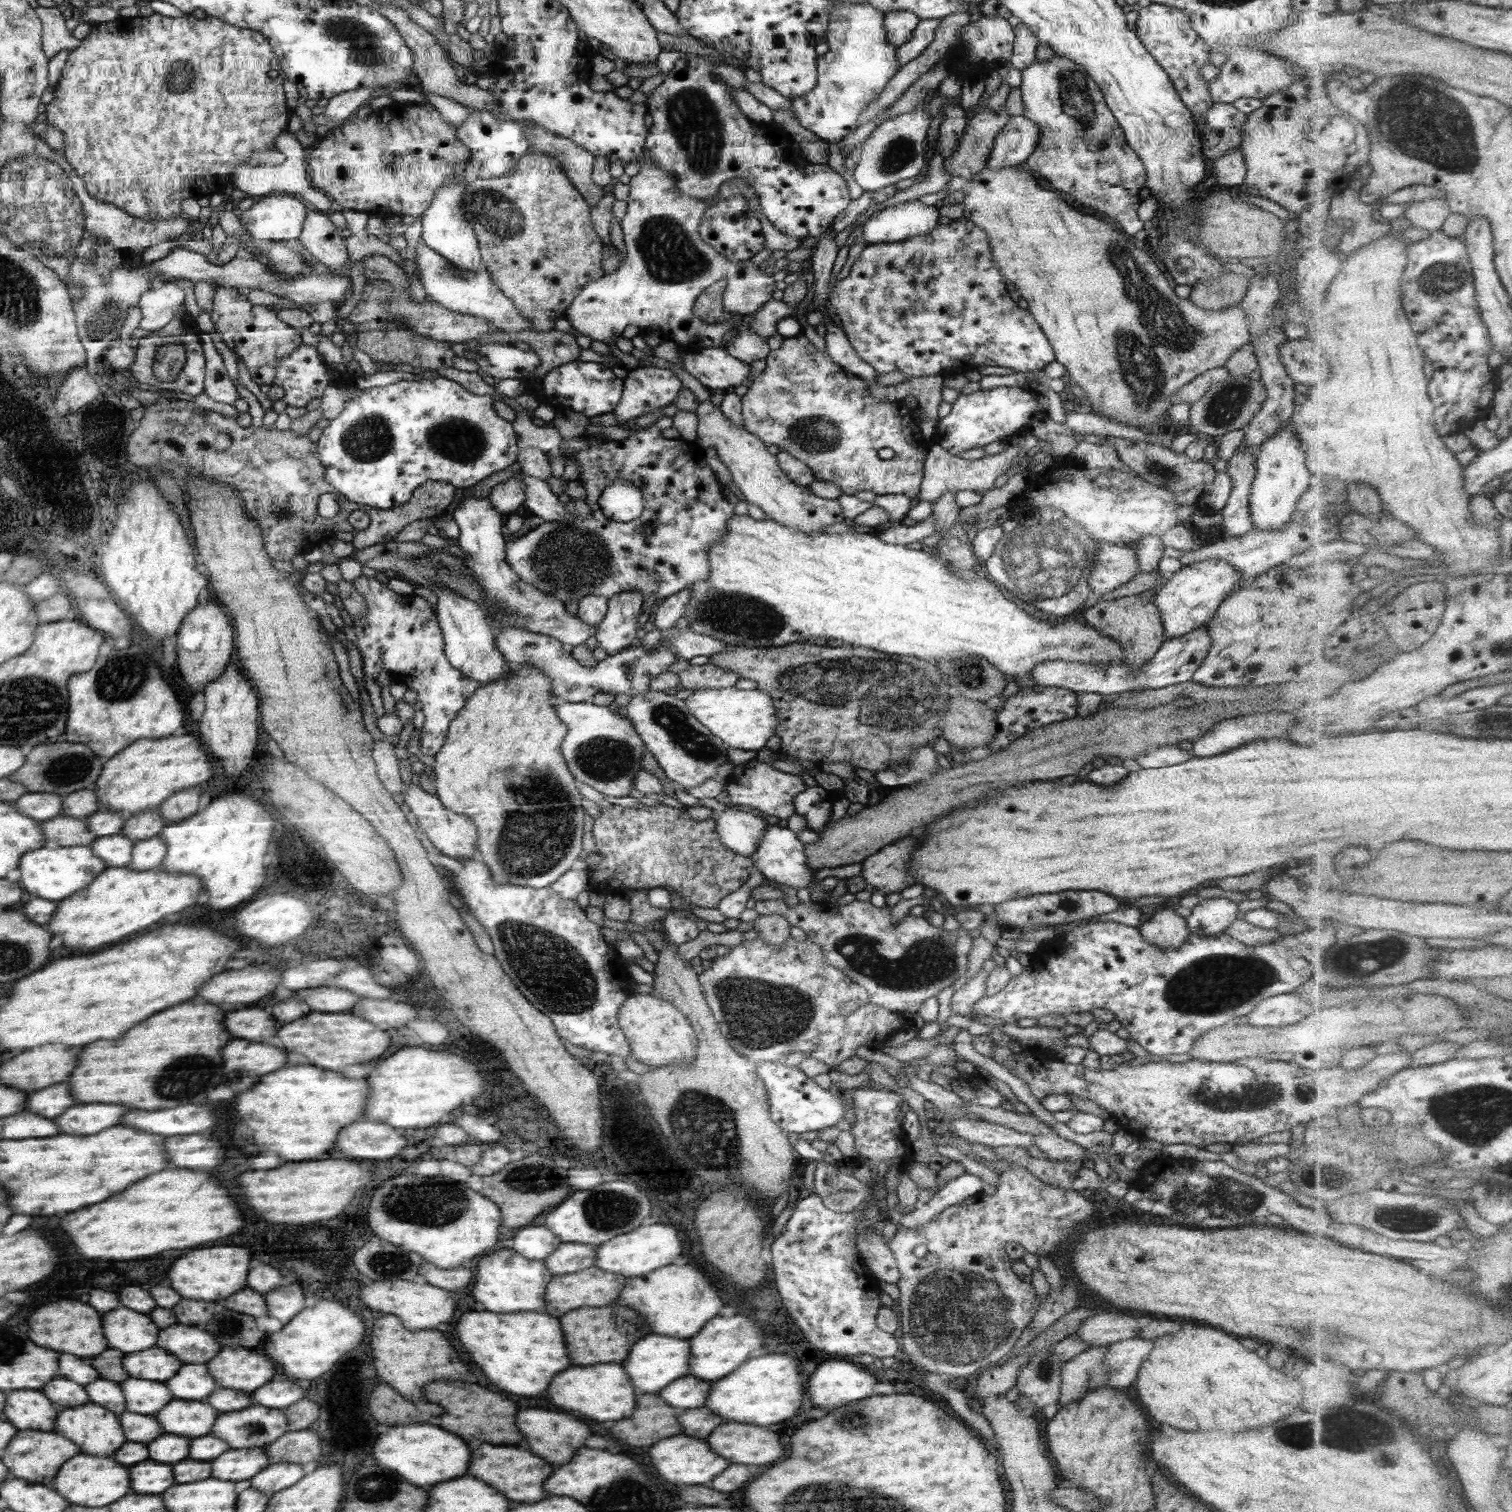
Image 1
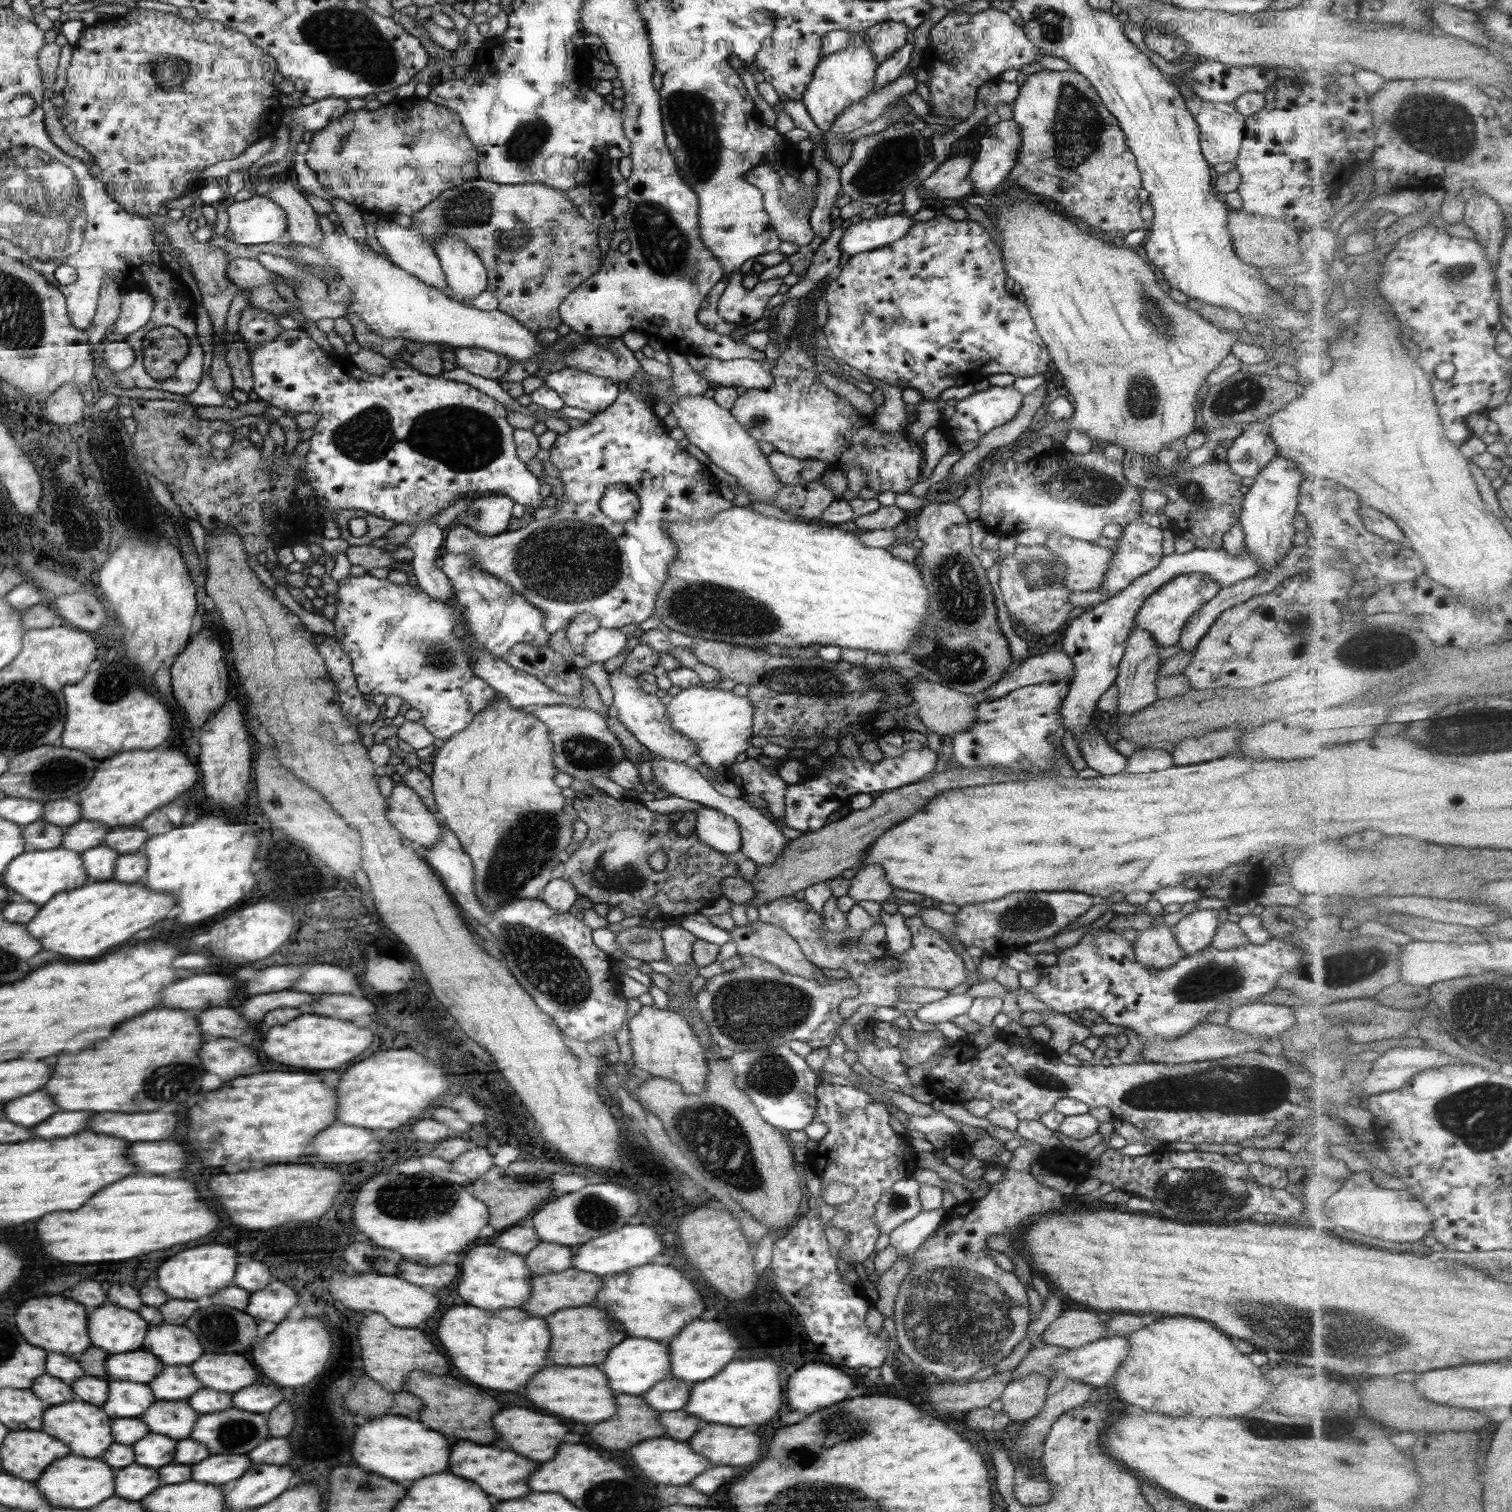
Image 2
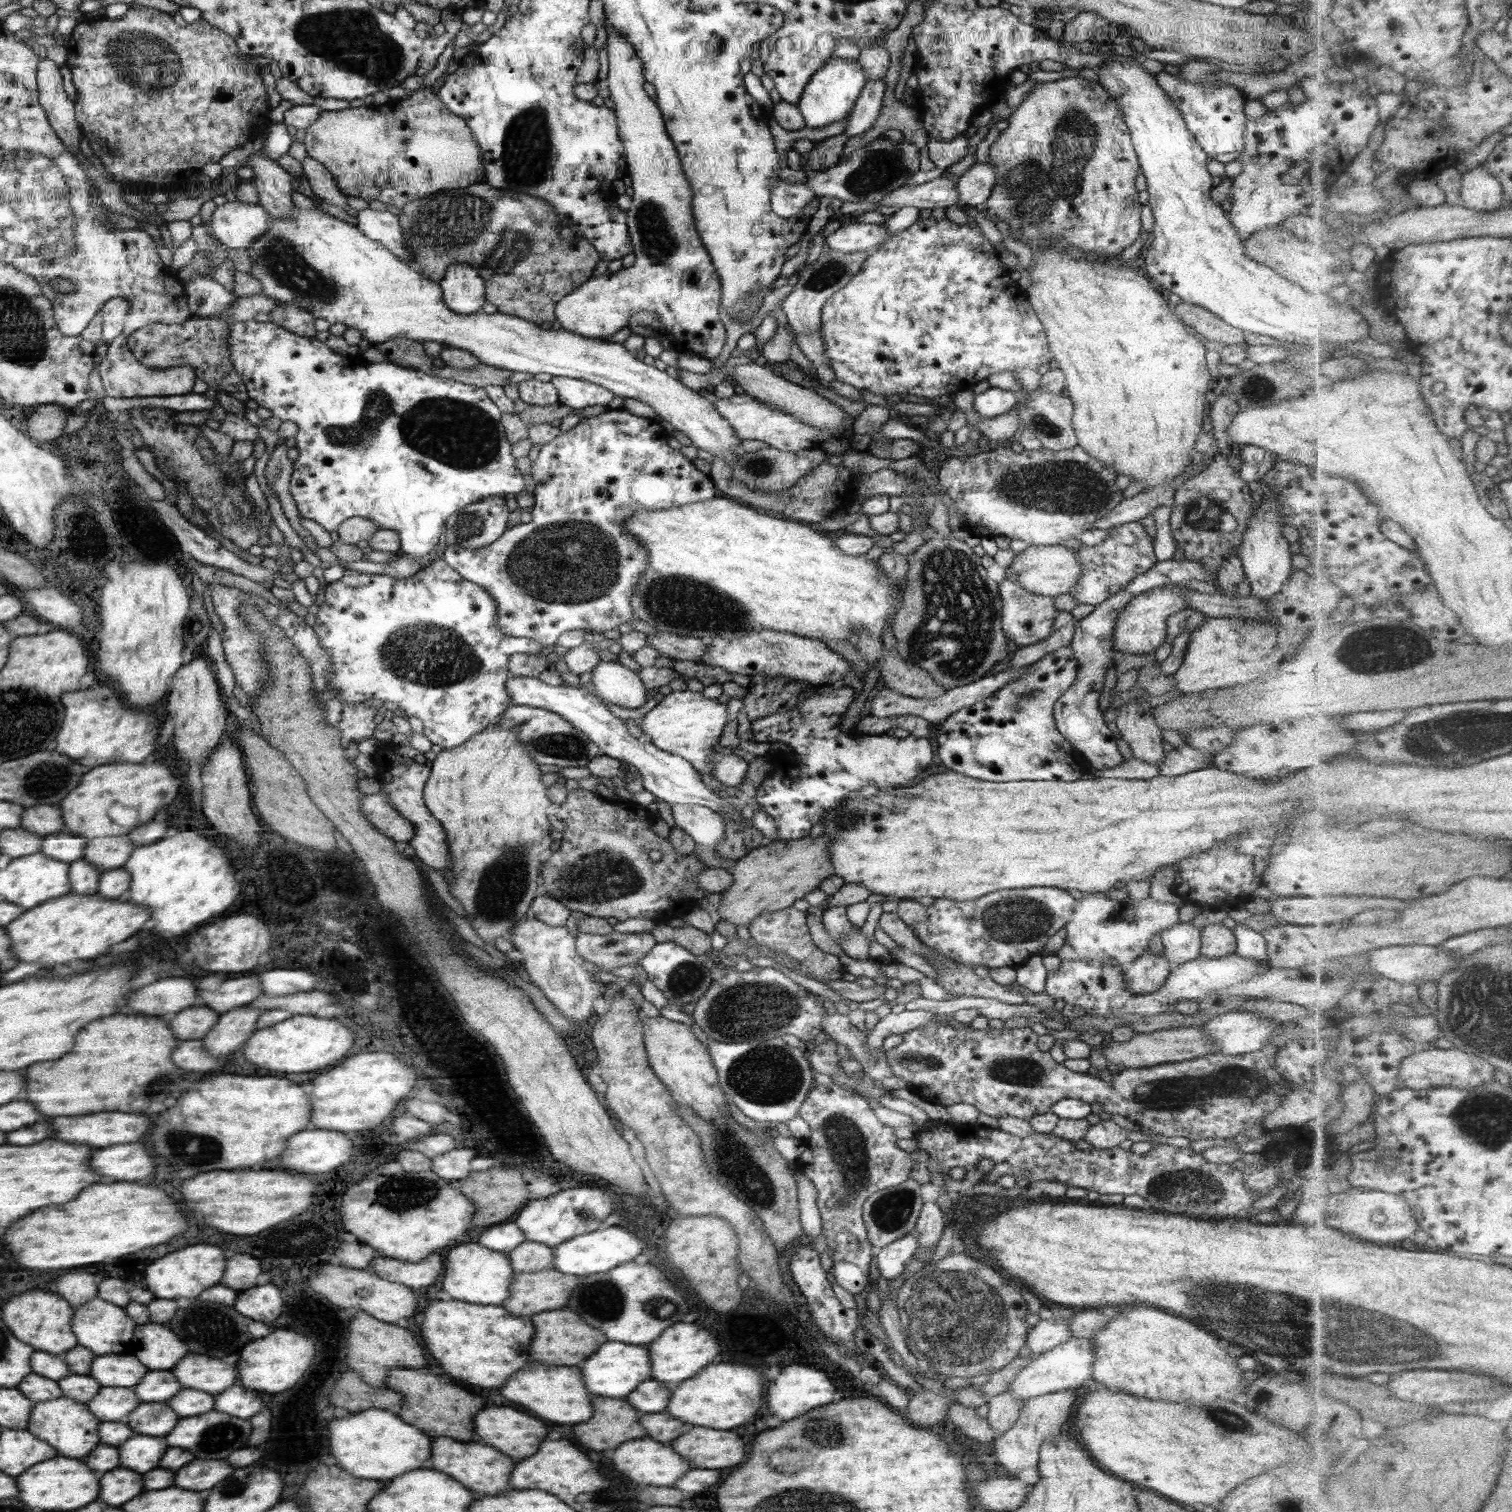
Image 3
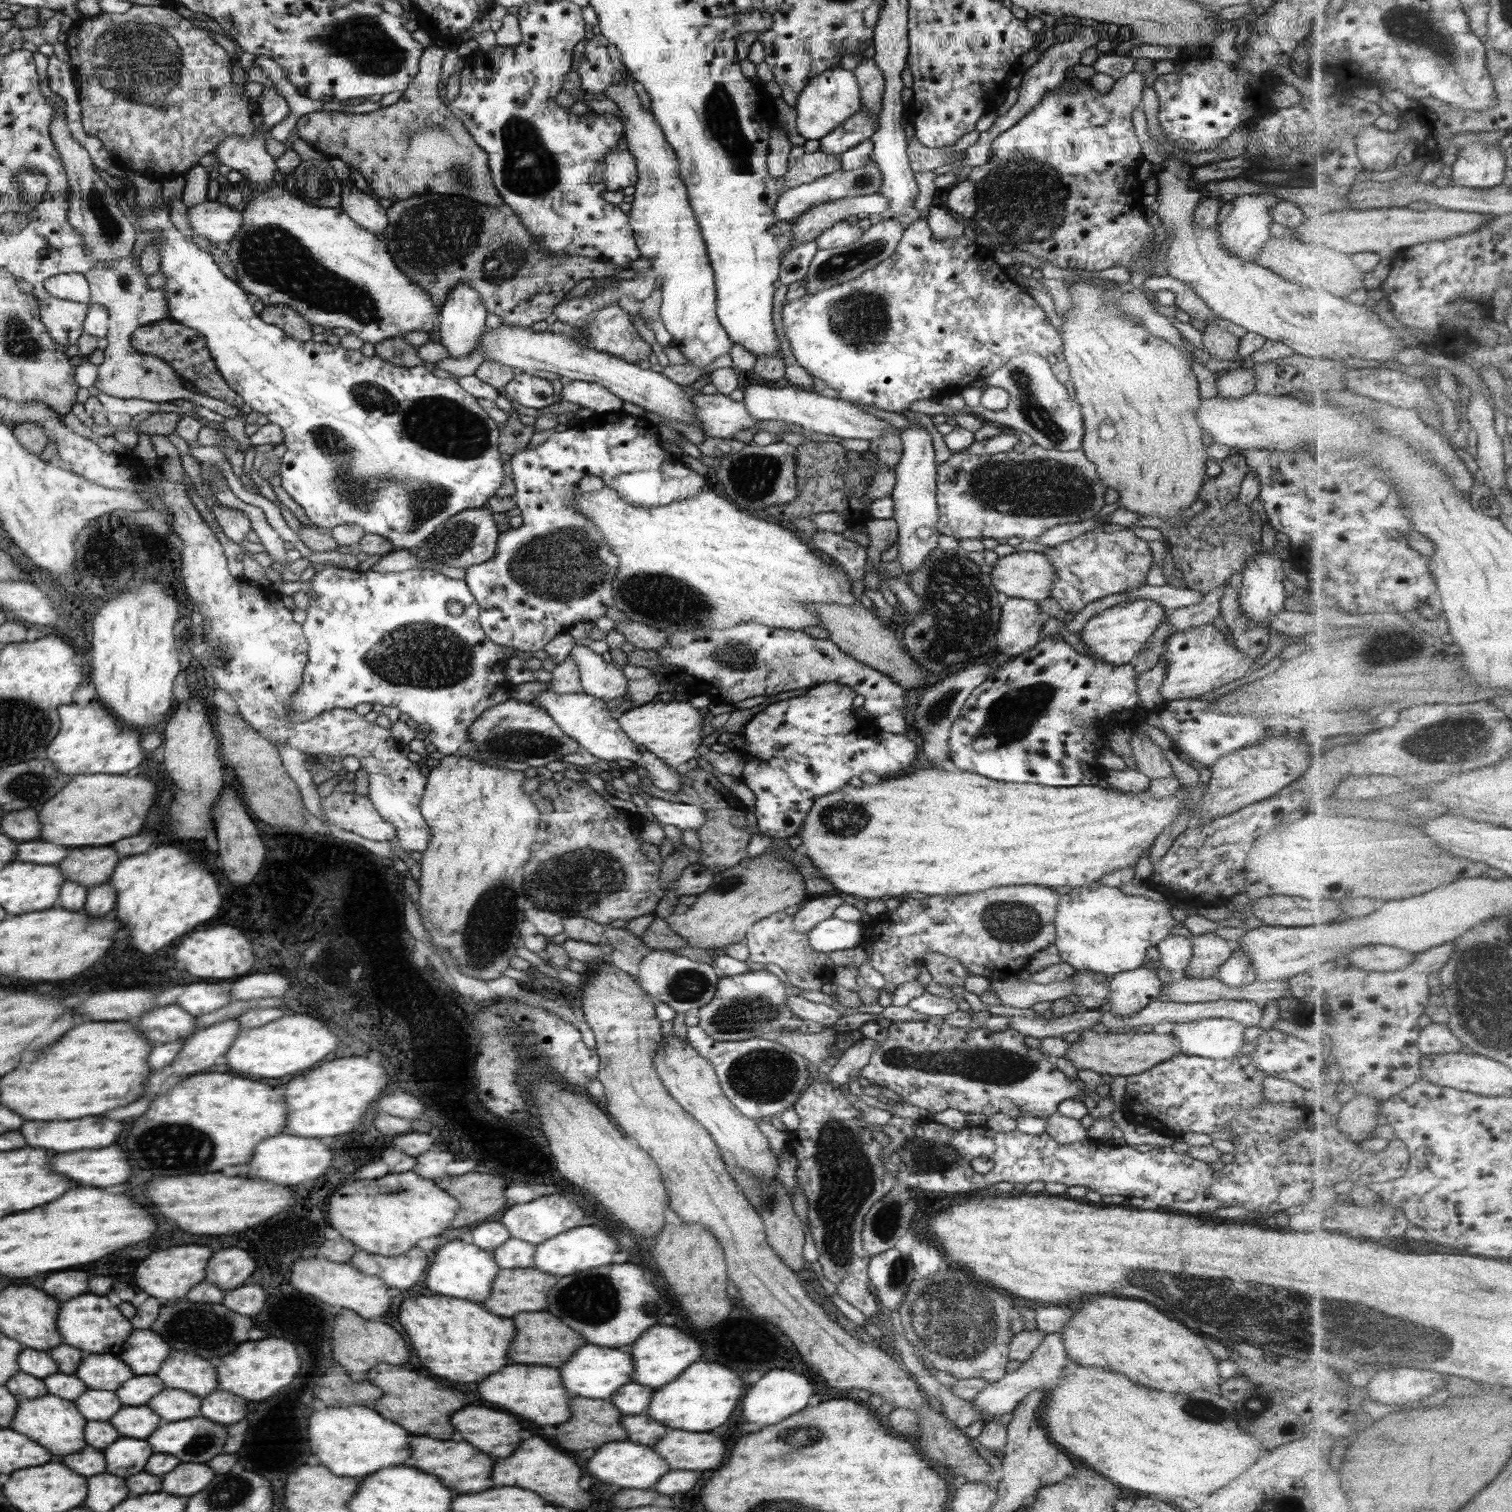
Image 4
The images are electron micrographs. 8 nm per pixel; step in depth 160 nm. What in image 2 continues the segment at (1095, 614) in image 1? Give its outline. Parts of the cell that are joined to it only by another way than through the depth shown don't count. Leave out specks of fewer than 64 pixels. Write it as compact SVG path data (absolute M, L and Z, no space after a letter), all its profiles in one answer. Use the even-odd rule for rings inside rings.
M1136 627L1130 631L1130 636L1125 640L1125 653L1119 664L1119 672L1114 685L1118 688L1116 710L1118 715L1134 714L1158 699L1156 680L1160 663L1160 650L1162 650L1162 646L1155 642L1153 636L1146 629Z

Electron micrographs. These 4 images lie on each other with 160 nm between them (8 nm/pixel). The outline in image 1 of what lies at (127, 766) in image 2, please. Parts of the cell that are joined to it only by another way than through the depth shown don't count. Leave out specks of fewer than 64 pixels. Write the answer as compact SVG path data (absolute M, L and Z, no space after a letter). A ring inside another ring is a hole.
M192 734L154 740L138 740L120 753L104 759L103 769L95 782L99 808L112 809L130 816L144 810L158 809L169 797L181 790L198 787L214 774L212 755L202 748Z

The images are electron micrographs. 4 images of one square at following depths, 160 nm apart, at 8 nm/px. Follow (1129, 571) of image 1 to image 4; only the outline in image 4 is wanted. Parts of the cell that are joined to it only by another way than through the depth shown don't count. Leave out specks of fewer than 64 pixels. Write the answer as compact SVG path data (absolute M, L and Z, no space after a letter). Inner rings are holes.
M1015 551L999 557L990 576L996 590L1037 603L1051 596L1055 566L1044 553Z

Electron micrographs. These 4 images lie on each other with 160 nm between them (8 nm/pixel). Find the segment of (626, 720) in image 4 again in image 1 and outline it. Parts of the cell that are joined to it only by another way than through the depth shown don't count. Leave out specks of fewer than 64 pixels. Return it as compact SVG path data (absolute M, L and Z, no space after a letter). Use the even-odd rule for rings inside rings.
M735 687L722 689L700 689L684 700L688 710L701 723L718 736L726 748L760 750L774 736L779 724L776 706L772 698L760 690L737 690Z

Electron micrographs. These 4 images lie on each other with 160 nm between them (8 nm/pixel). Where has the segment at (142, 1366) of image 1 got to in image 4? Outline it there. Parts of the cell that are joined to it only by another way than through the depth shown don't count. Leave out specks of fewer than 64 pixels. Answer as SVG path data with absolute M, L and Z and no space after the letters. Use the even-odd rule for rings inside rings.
M87 1353L84 1356L76 1376L88 1384L88 1389L114 1391L135 1375L131 1366L118 1355Z

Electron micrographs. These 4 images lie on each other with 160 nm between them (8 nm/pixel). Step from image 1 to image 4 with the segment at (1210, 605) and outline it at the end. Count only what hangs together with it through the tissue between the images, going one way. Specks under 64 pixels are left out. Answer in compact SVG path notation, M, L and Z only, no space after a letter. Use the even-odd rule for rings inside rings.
M1150 599L1119 602L1086 622L1086 626L1080 632L1081 640L1092 654L1104 658L1104 663L1112 666L1129 664L1137 653L1145 648L1145 644L1151 641L1156 628L1166 620L1167 611L1164 606Z

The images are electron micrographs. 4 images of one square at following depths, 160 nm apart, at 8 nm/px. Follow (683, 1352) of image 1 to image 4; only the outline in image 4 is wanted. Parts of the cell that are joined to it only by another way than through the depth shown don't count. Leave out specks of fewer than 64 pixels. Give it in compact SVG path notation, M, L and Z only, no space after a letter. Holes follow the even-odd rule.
M582 1346L576 1354L560 1368L568 1394L584 1398L609 1400L617 1390L631 1383L634 1376L634 1361L628 1349L613 1349L607 1346Z

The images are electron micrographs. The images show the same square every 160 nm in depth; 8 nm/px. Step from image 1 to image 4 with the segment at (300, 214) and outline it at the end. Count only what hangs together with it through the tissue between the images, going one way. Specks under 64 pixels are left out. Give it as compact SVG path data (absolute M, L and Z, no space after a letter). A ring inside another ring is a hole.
M215 201L192 206L187 215L193 233L212 243L230 243L242 228L242 214Z

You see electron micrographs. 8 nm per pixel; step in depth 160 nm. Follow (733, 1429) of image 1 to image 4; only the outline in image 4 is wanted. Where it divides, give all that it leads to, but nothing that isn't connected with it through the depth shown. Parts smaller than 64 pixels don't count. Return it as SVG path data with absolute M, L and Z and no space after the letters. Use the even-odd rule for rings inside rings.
M670 1430L654 1446L672 1470L710 1470L726 1460L726 1442L710 1432Z

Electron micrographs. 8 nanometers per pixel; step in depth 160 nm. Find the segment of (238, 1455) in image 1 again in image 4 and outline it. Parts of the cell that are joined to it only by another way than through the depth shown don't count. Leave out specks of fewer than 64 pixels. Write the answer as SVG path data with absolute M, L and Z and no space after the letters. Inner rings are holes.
M182 1462L174 1468L174 1472L166 1474L162 1480L162 1490L168 1494L190 1496L204 1490L215 1477L215 1472L206 1464L190 1464Z

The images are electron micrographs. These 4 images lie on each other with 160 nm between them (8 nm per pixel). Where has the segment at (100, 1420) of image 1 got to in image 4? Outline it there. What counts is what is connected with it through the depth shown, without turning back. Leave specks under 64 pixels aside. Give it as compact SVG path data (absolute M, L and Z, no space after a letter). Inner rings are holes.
M46 1396L36 1400L22 1400L22 1414L18 1414L18 1422L14 1422L14 1430L22 1430L22 1434L30 1434L30 1438L38 1438L42 1446L54 1450L56 1456L66 1456L78 1452L87 1445L84 1440L86 1418L78 1412L74 1402L58 1396Z

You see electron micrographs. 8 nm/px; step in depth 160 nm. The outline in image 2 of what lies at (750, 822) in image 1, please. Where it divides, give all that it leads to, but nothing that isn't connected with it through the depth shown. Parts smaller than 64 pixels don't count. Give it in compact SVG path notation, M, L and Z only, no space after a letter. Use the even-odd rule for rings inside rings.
M707 807L692 812L695 819L695 833L702 842L727 855L740 852L742 835L736 819Z

